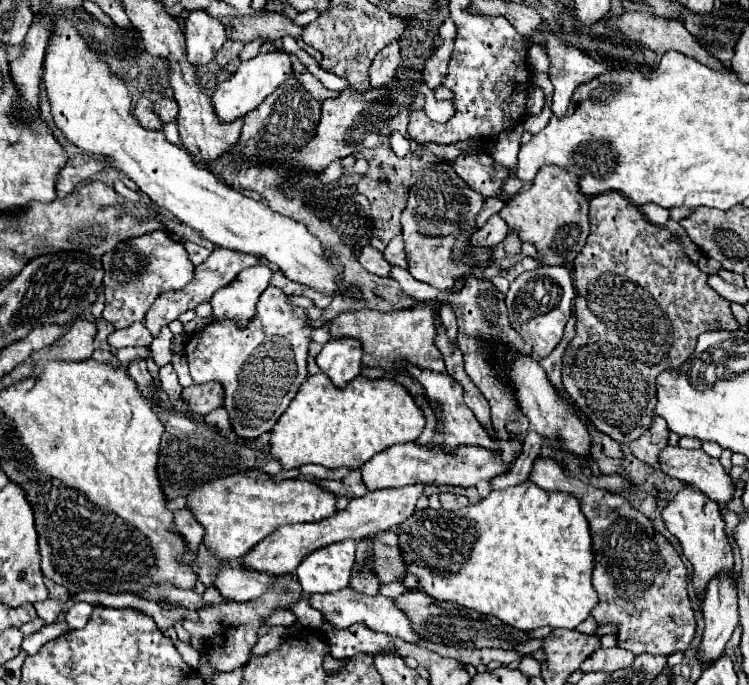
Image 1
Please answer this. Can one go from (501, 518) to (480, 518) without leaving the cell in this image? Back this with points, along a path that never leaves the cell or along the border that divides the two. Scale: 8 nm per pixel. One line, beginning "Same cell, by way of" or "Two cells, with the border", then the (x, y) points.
Same cell, by way of (492, 521)

